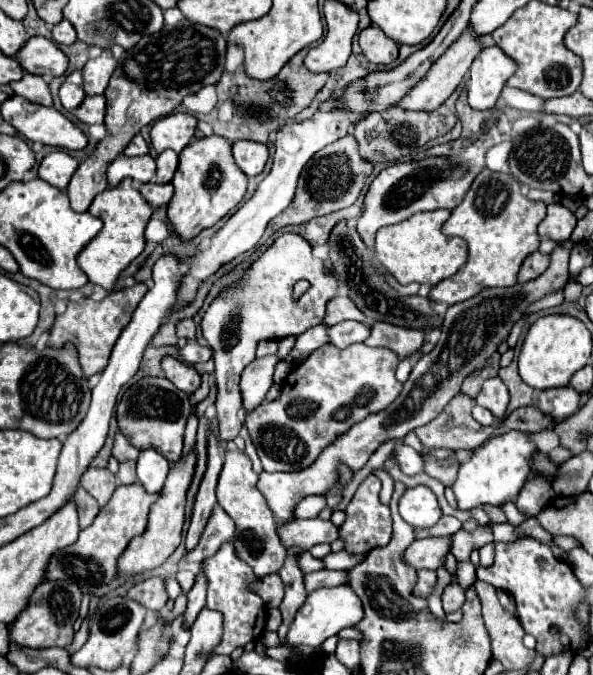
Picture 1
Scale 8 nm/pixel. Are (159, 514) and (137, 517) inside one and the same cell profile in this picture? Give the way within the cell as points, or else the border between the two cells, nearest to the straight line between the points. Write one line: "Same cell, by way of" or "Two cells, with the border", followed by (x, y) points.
Two cells, with the border (119, 573), (119, 559), (128, 547), (128, 544), (146, 531), (150, 508), (158, 500), (159, 493)

